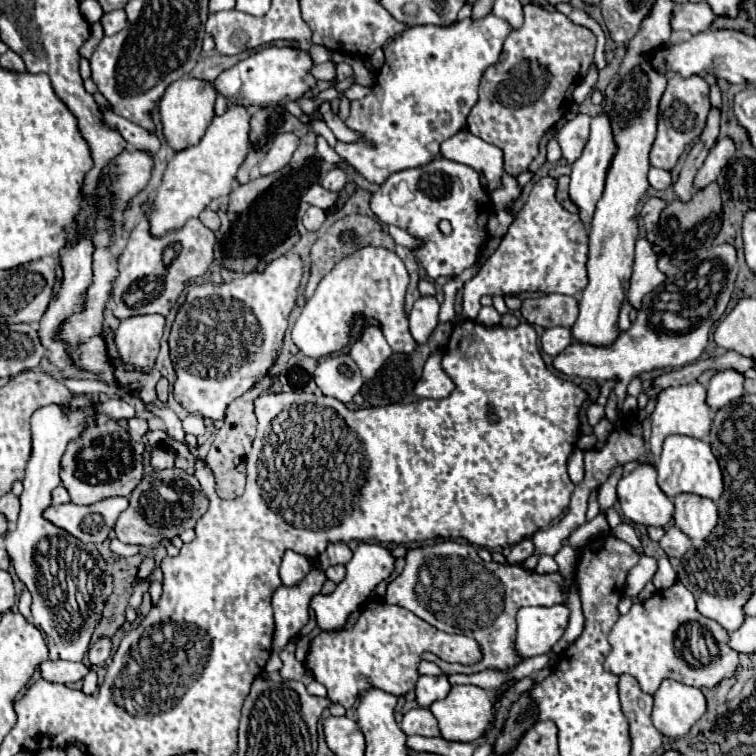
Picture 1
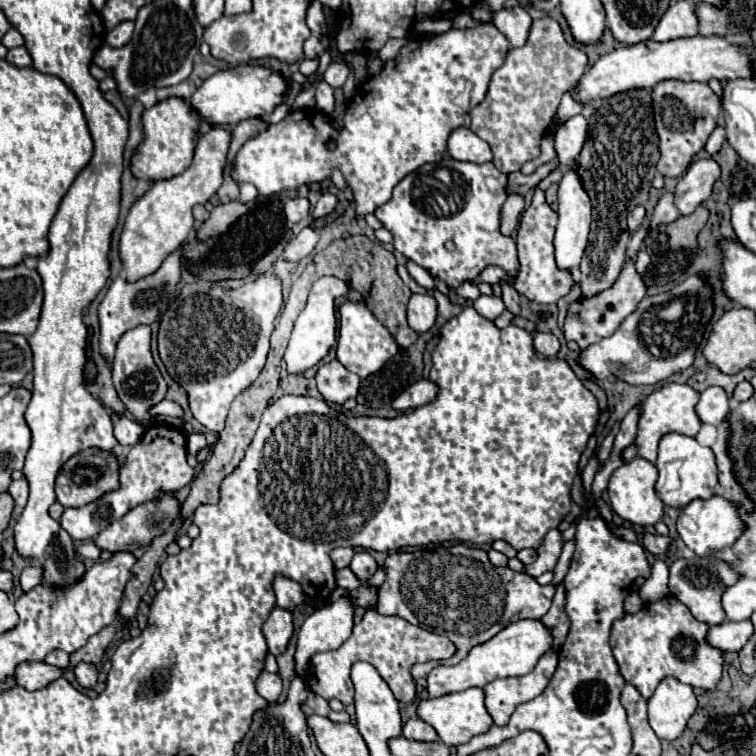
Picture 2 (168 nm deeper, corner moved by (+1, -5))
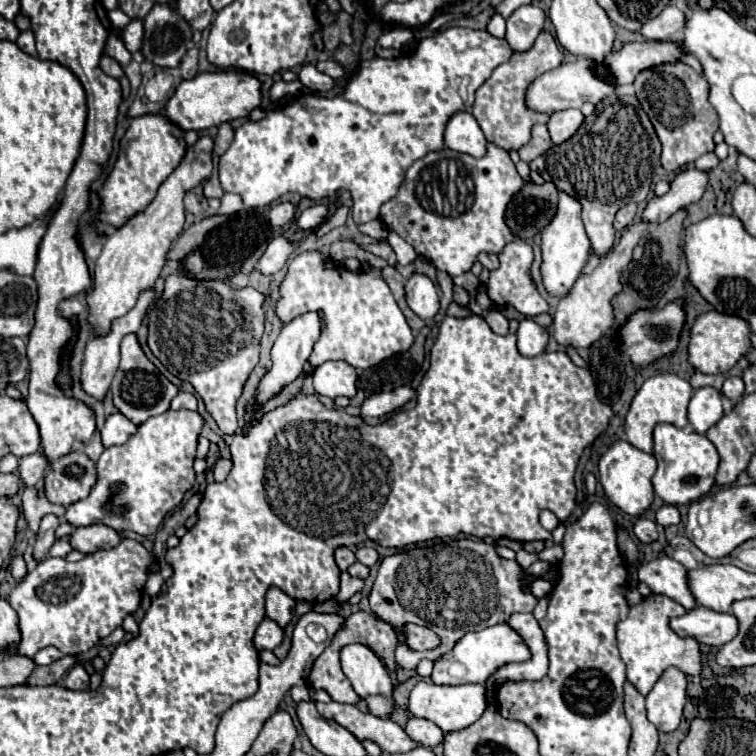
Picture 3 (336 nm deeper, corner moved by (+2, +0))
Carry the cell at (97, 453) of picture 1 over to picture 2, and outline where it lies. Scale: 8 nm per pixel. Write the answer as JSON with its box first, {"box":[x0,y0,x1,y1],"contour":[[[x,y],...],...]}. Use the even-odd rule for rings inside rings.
{"box":[56,449,118,507],"contour":[[[86,449],[76,453],[62,465],[62,473],[58,473],[56,477],[56,497],[62,507],[84,507],[104,493],[118,489],[118,485],[118,461],[108,451]]]}

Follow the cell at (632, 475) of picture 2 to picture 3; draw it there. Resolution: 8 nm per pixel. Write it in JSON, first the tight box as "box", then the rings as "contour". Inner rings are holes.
{"box":[599,440,657,516],"contour":[[[619,440],[599,460],[599,482],[603,484],[607,498],[615,506],[619,506],[629,516],[643,516],[645,510],[651,506],[653,496],[655,496],[653,484],[651,484],[655,470],[657,470],[657,462],[651,454],[631,446],[625,440]]]}

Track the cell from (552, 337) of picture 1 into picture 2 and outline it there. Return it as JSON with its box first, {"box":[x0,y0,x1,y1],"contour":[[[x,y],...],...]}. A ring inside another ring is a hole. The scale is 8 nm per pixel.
{"box":[532,331,560,357],"contour":[[[536,331],[532,335],[532,345],[534,345],[534,351],[544,357],[556,357],[560,349],[560,341],[552,333],[542,333],[542,331]]]}

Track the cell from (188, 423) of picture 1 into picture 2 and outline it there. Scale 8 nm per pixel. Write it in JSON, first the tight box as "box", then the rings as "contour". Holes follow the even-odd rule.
{"box":[188,433,206,455],"contour":[[[188,433],[188,453],[190,455],[196,455],[204,447],[206,447],[206,437],[202,433]]]}

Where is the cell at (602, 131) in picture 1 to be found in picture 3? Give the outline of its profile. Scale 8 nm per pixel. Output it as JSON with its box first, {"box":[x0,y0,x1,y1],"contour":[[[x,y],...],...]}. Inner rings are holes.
{"box":[541,192,589,296],"contour":[[[559,192],[557,212],[555,212],[551,224],[547,224],[547,228],[541,234],[541,250],[543,250],[541,274],[543,274],[543,284],[551,296],[567,294],[589,258],[589,236],[583,228],[581,208],[583,206],[579,204],[577,198],[567,196],[565,192]]]}

